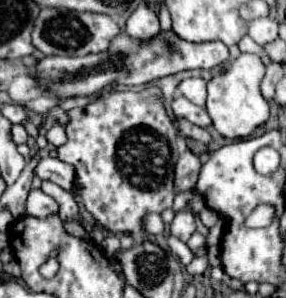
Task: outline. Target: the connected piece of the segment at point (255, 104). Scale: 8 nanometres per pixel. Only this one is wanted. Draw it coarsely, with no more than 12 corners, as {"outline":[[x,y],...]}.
{"outline":[[240,54],[208,82],[206,112],[232,140],[248,138],[270,112],[264,64]]}

